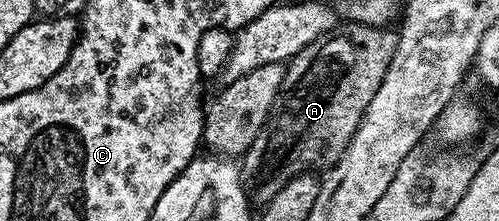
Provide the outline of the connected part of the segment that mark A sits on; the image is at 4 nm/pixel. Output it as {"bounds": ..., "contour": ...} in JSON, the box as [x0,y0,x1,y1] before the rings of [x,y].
{"bounds":[239,23,399,205],"contour":[[[354,23],[347,27],[333,31],[322,40],[315,40],[287,61],[282,86],[270,106],[270,114],[239,165],[244,190],[253,205],[268,204],[270,198],[274,198],[274,194],[278,194],[278,190],[298,174],[334,167],[348,149],[348,143],[354,138],[374,94],[378,94],[378,86],[382,86],[382,78],[386,78],[390,58],[394,58],[399,35],[391,27],[375,28]]]}

